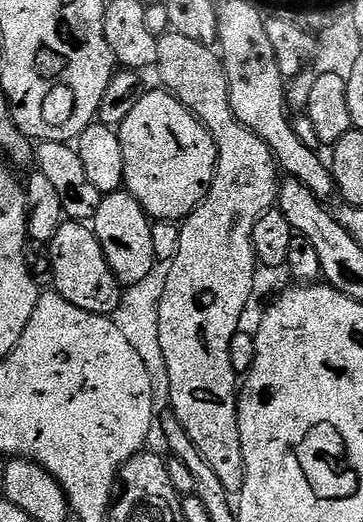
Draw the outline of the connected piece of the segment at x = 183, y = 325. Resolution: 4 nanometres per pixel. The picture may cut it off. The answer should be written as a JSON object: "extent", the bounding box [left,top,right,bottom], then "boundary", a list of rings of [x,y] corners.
{"extent":[156,30,281,494],"boundary":[[[169,30],[158,39],[156,68],[164,83],[161,85],[204,123],[216,143],[216,177],[208,197],[180,224],[178,250],[170,262],[166,294],[162,294],[158,314],[162,354],[166,354],[166,370],[170,374],[168,395],[171,411],[186,434],[190,434],[194,446],[202,450],[202,458],[210,462],[222,486],[226,486],[230,494],[239,494],[244,485],[244,459],[238,415],[238,376],[236,380],[236,372],[232,369],[232,339],[240,328],[240,319],[244,316],[244,307],[252,296],[252,283],[256,280],[258,261],[252,249],[252,231],[262,213],[275,205],[281,177],[270,146],[238,122],[230,106],[224,61],[209,45],[182,38],[182,34]]]}

